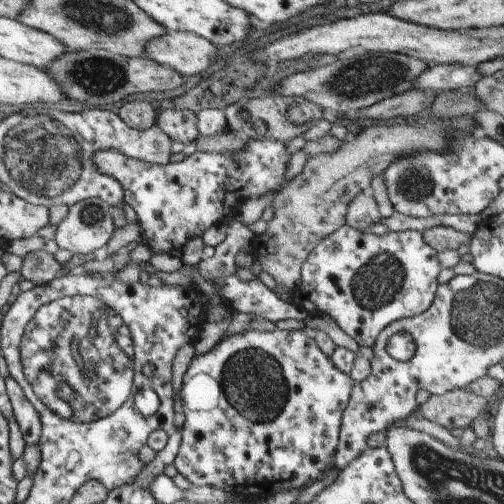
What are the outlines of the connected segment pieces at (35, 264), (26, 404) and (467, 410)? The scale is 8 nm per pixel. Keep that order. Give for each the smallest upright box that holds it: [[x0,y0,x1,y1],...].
[[22,249,63,285],[5,376,42,447],[420,388,487,431]]

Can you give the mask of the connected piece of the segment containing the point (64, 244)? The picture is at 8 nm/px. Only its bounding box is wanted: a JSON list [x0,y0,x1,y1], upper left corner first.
[55,198,116,256]

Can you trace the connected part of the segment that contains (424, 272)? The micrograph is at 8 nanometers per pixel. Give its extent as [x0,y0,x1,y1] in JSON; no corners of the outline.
[293,225,442,346]

